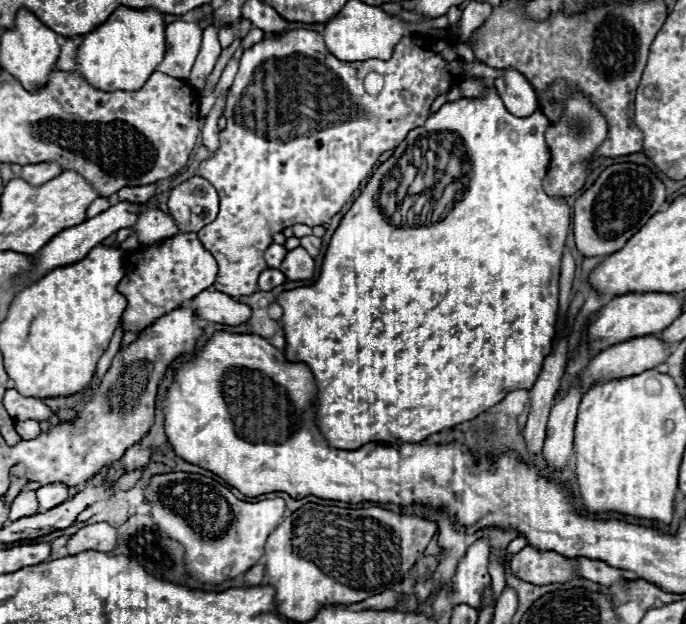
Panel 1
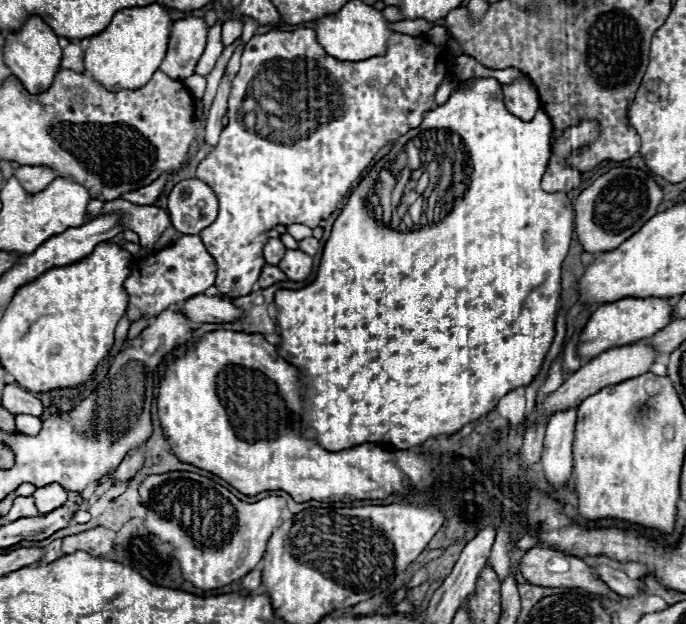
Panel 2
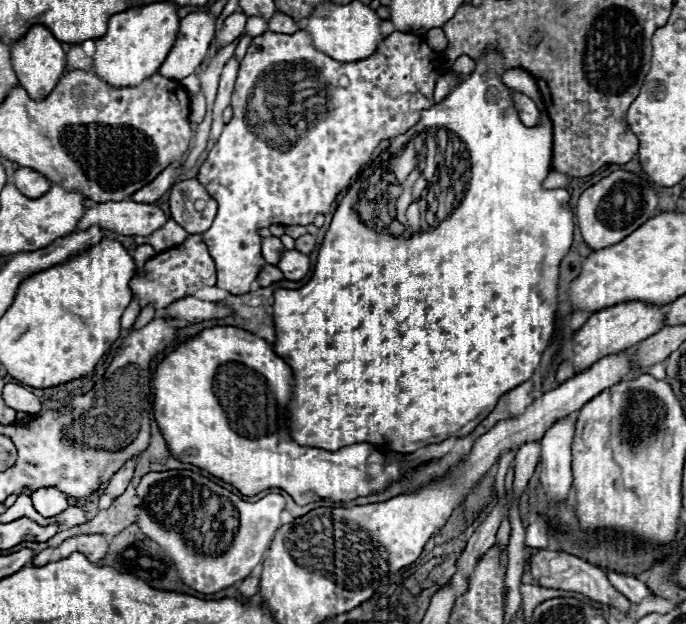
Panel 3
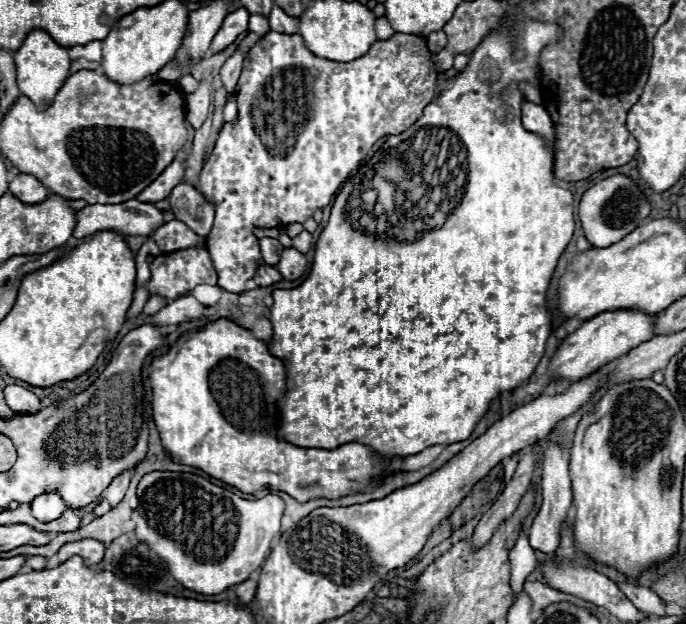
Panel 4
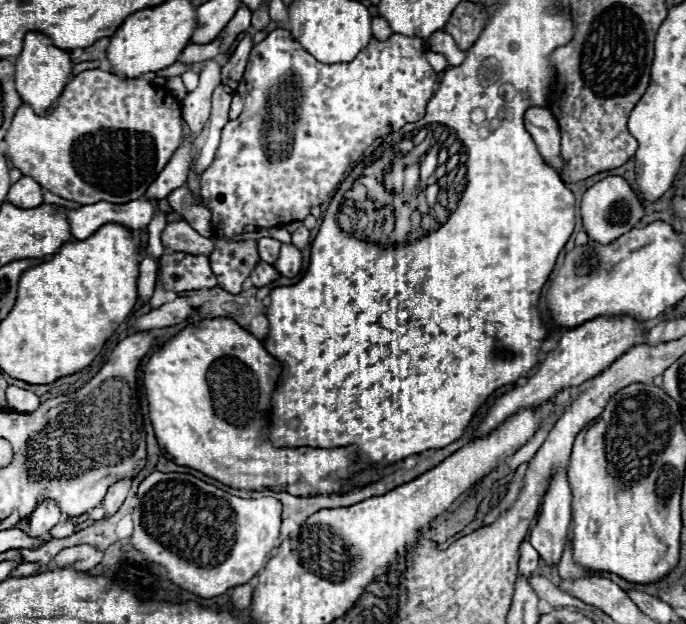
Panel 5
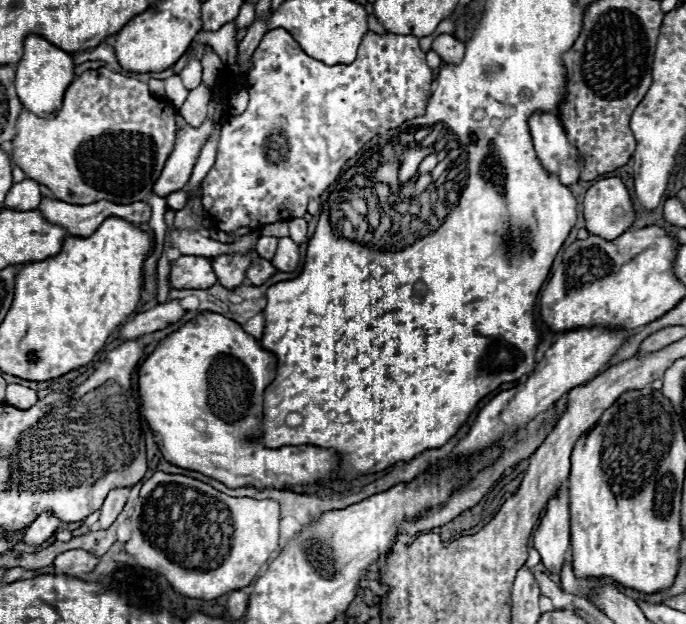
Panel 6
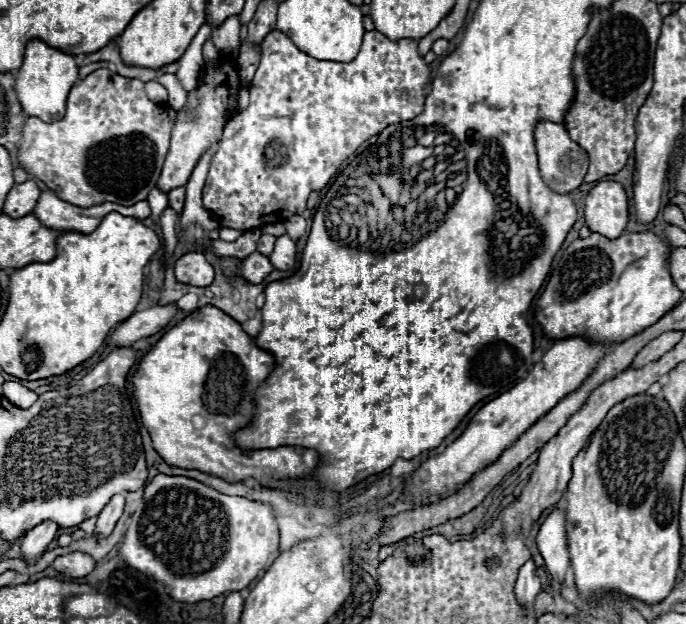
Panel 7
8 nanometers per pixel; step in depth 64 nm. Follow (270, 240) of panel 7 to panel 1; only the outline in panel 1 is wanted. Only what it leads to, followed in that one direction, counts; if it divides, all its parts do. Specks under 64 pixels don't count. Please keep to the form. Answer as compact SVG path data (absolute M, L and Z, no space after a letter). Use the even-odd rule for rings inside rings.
M272 242L272 244L268 246L268 250L266 250L264 258L266 258L266 262L268 262L268 266L270 266L270 268L278 268L278 266L280 266L280 262L284 260L286 252L288 252L288 250L286 250L282 244Z

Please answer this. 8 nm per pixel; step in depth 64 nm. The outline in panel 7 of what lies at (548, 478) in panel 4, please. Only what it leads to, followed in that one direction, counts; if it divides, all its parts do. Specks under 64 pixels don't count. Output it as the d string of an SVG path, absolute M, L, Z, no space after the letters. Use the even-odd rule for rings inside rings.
M560 504L540 526L540 532L536 536L538 550L542 558L546 560L546 570L550 572L552 580L556 584L564 584L566 572L568 572L568 540L566 540L566 516L564 506Z

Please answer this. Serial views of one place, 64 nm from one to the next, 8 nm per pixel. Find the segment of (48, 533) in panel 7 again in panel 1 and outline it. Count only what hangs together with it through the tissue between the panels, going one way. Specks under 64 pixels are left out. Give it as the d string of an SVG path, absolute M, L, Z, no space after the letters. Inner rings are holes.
M60 482L42 486L36 490L38 496L38 504L40 504L40 512L48 512L52 510L56 504L62 504L64 500L68 500L68 488Z

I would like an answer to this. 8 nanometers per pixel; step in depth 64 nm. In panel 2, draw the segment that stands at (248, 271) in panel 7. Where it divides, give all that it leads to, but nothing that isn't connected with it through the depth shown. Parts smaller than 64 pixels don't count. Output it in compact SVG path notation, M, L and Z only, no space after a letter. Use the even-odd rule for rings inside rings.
M264 266L264 268L262 268L262 274L260 274L260 278L258 278L258 284L260 284L262 288L268 288L268 286L272 286L274 282L280 282L280 280L286 280L286 276L284 276L284 272L282 272L278 266Z

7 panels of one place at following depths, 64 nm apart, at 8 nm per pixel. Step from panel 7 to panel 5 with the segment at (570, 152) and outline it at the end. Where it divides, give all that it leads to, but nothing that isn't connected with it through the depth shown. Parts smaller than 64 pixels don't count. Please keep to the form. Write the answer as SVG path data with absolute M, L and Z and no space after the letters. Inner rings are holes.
M532 106L524 116L524 124L526 124L526 130L532 134L544 162L562 174L568 164L562 158L560 126L556 124L556 118L552 116L552 112L548 112L548 108Z

